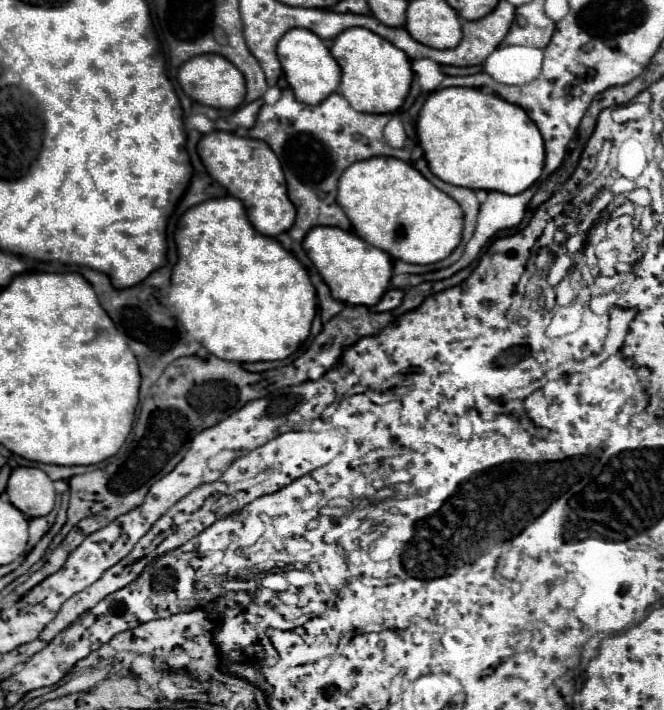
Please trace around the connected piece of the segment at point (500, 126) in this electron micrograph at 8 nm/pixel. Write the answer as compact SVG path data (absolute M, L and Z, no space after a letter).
M450 87L432 92L418 114L416 132L432 174L454 186L486 192L494 190L502 194L520 194L538 180L544 168L544 142L538 126L520 106L504 102L496 94L484 94L478 88Z

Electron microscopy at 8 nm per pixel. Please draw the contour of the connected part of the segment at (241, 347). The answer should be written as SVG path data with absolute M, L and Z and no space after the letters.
M226 196L226 198L212 198L206 200L202 204L192 206L190 210L186 210L182 214L182 218L178 220L178 226L174 230L174 242L176 242L176 250L178 250L178 262L172 268L172 286L170 286L170 312L172 316L180 322L180 326L198 342L202 344L210 354L222 358L222 360L232 360L232 362L260 362L260 360L284 360L288 356L292 356L300 344L308 338L310 334L310 326L316 314L316 290L312 286L309 274L305 267L288 252L280 246L280 242L276 238L270 236L262 236L260 232L254 230L254 226L250 224L246 212L244 212L244 204L238 198Z

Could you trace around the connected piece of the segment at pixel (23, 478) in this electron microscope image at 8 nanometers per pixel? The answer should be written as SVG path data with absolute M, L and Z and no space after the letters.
M16 468L10 474L6 496L26 518L50 514L56 502L52 480L40 468Z

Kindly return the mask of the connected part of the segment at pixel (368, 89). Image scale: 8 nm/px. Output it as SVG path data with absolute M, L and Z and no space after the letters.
M348 28L334 38L330 54L342 70L338 92L356 112L394 114L402 107L414 76L410 60L402 50L366 28Z

